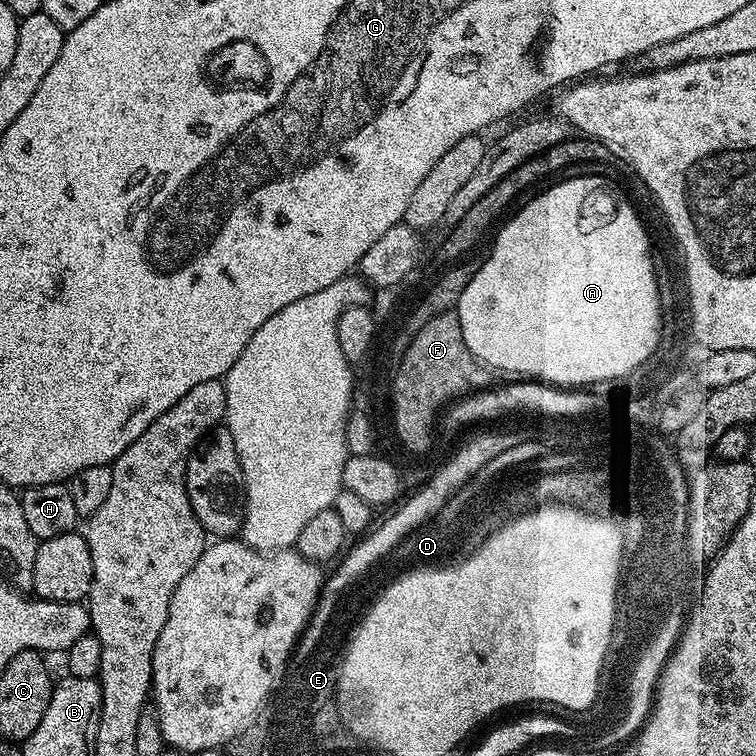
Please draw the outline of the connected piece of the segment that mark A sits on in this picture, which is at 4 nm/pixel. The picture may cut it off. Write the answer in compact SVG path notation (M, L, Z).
M572 176L546 189L541 196L534 197L504 229L500 228L494 236L496 244L491 245L488 268L481 270L480 276L471 277L466 290L462 290L460 295L458 311L462 334L473 354L492 368L510 370L517 377L535 378L552 386L598 386L594 384L603 385L616 374L616 370L624 370L624 364L638 364L643 368L640 356L652 359L648 354L650 326L644 326L646 312L652 312L652 304L648 302L648 252L643 250L642 233L634 224L633 206L633 201L628 201L604 176Z

